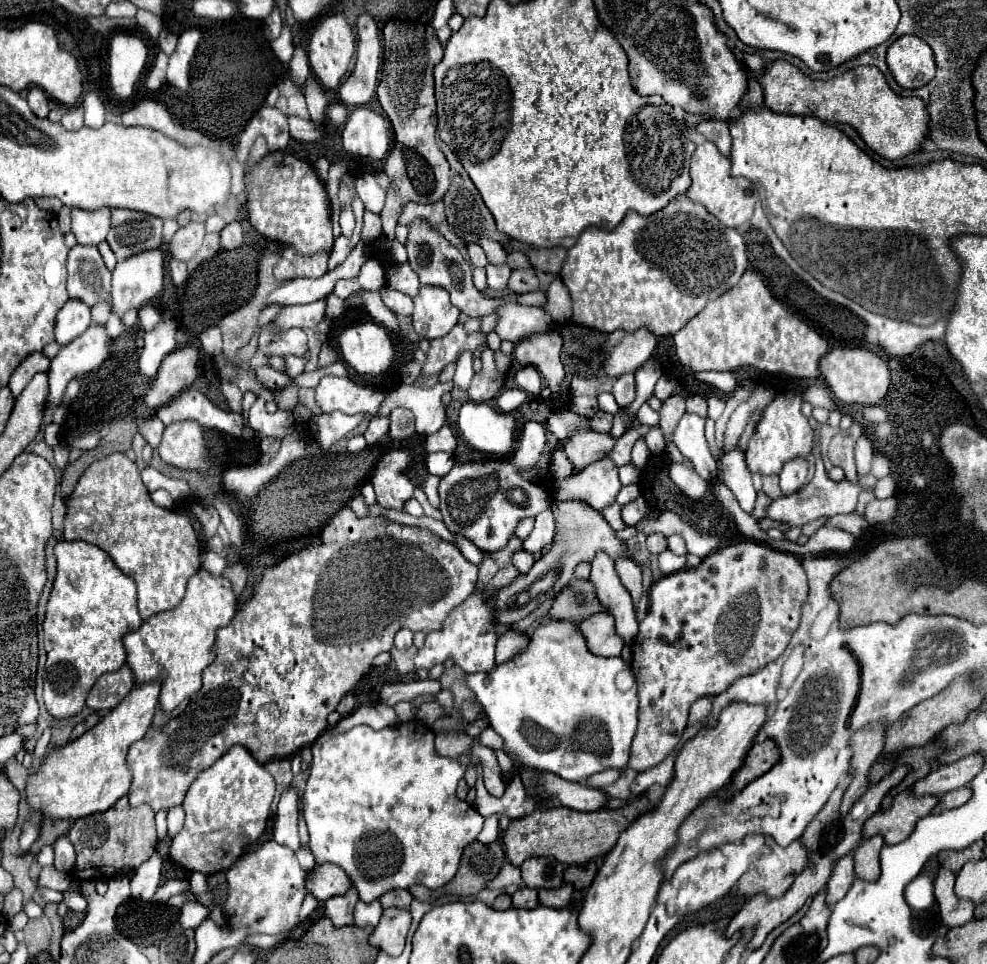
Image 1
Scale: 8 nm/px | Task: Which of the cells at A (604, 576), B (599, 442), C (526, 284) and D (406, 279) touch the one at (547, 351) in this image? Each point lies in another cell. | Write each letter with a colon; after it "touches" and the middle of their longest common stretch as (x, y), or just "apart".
A: apart
B: apart
C: apart
D: apart

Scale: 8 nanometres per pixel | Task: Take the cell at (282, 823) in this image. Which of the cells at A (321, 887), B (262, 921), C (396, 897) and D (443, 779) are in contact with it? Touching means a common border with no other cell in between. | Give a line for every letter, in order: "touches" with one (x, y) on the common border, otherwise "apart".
A: apart
B: touches (284, 844)
C: apart
D: touches (299, 806)

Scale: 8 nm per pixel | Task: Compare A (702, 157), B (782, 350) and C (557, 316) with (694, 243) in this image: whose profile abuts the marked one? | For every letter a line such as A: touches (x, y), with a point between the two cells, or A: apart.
A: touches (709, 212)
B: touches (711, 300)
C: touches (569, 295)

